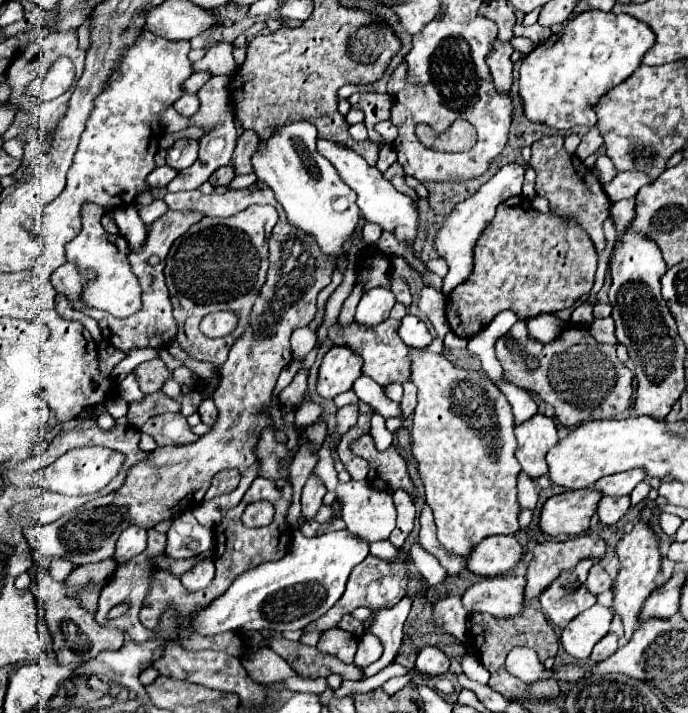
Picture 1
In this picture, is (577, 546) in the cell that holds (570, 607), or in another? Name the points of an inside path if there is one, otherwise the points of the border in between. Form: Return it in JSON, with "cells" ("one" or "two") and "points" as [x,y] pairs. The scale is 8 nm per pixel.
{"cells":"two","points":[[537,600],[551,585],[551,582],[554,582],[559,577],[559,574],[562,574],[565,570],[574,569],[580,561],[594,561]]}

